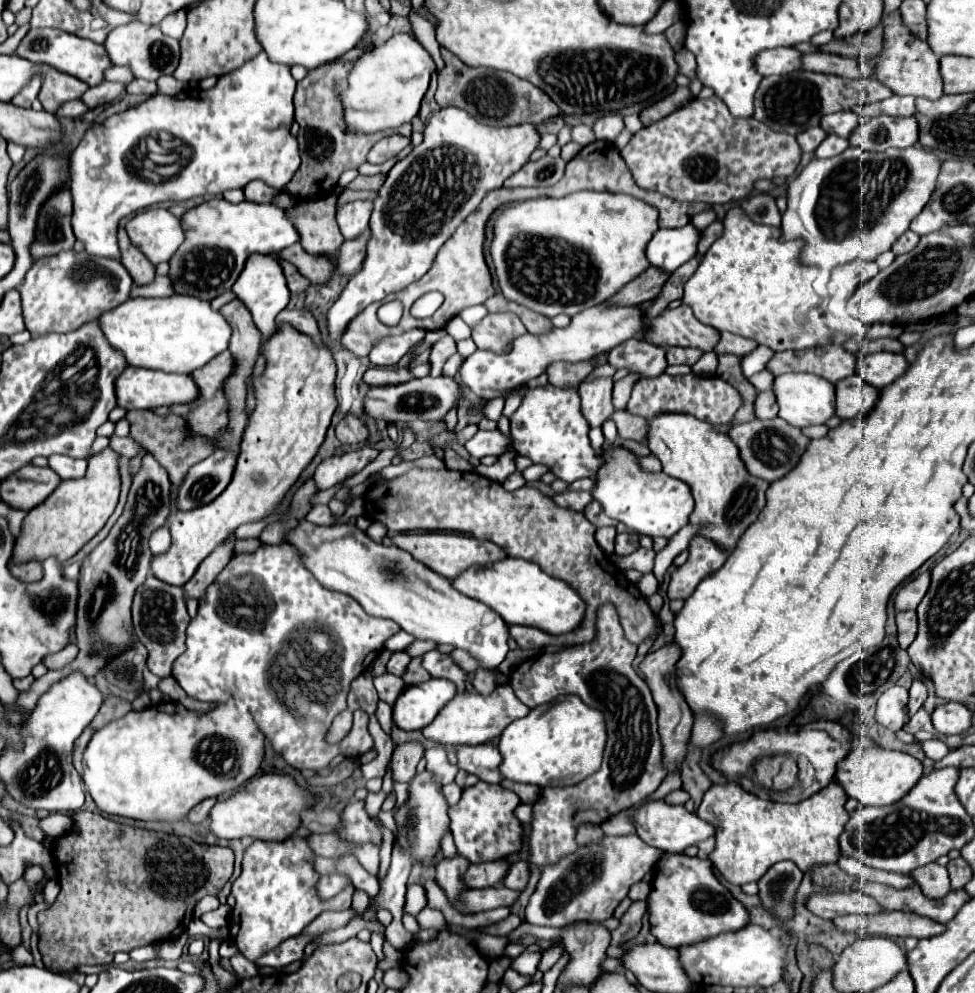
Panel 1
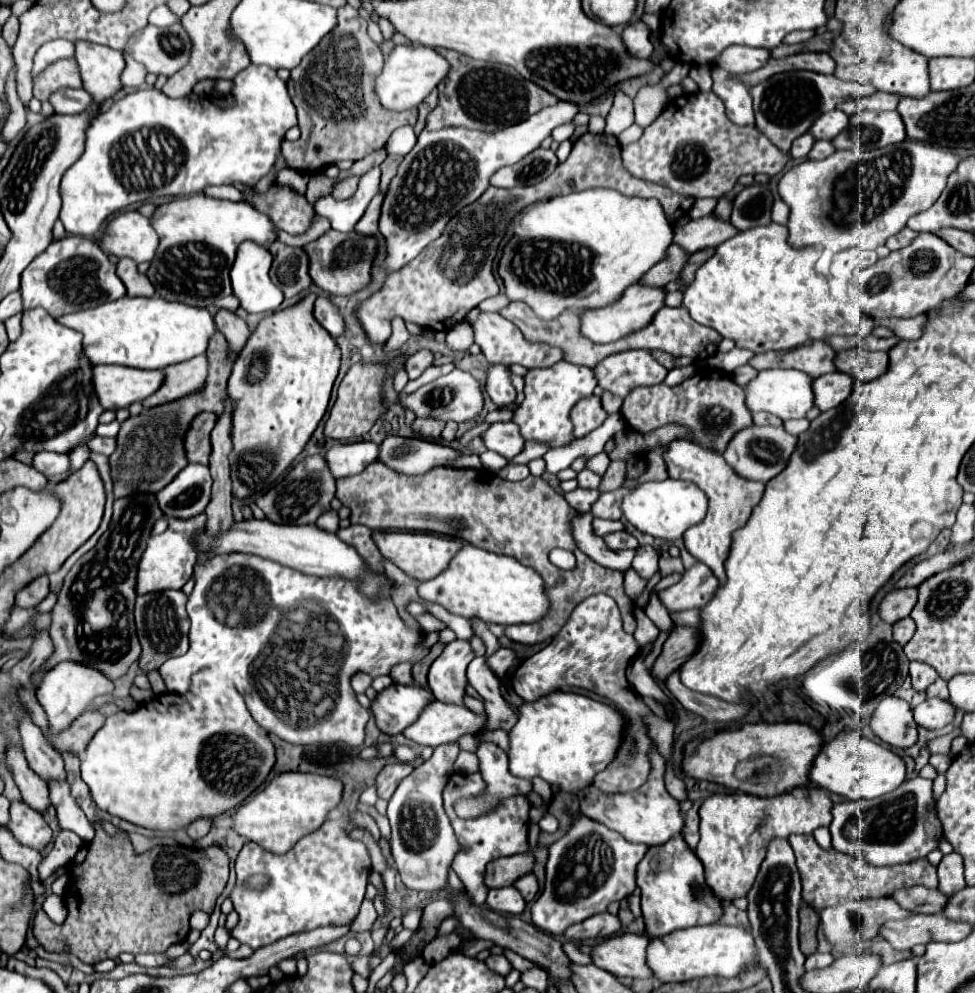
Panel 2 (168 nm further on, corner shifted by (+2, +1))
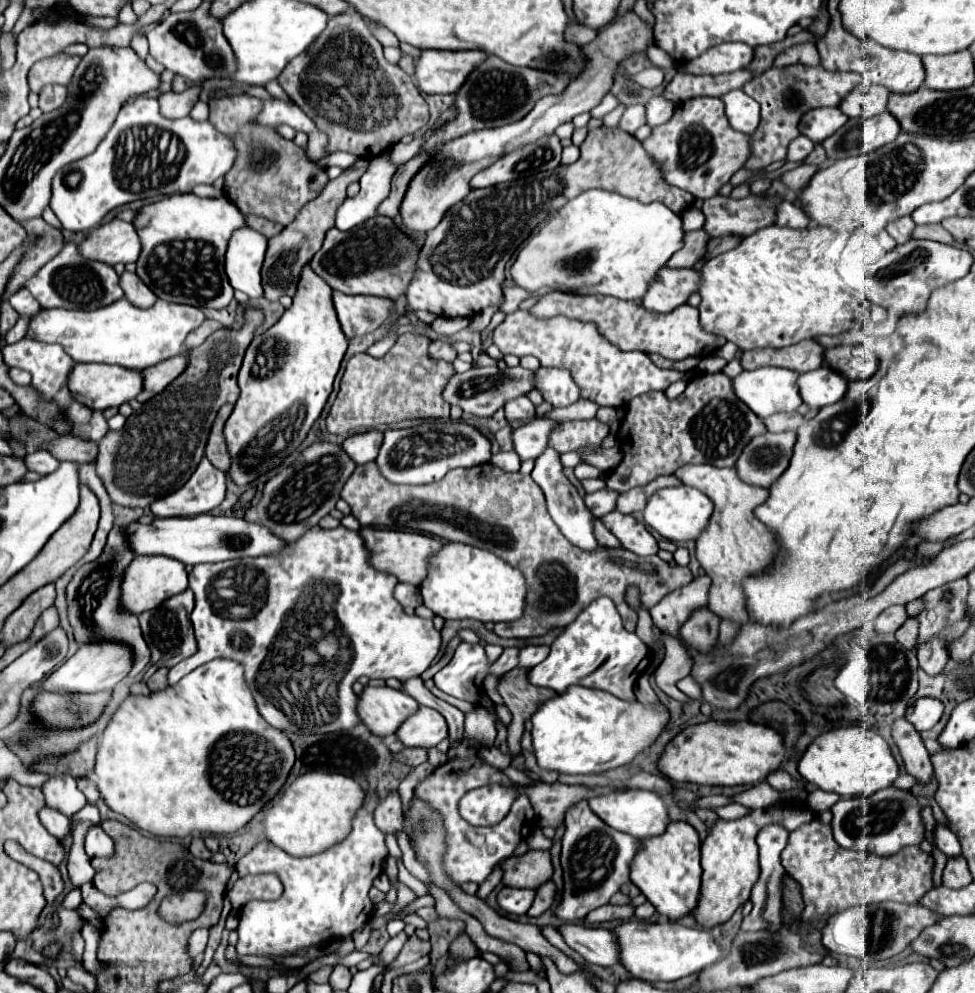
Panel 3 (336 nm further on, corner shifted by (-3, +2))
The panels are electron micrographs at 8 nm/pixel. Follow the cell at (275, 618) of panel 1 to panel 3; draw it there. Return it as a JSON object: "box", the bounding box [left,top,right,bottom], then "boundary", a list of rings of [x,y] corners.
{"box":[168,526,442,736],"boundary":[[[314,526],[298,542],[292,542],[286,552],[276,554],[276,556],[258,556],[258,558],[246,558],[246,560],[226,560],[226,562],[216,562],[216,564],[196,564],[194,570],[190,572],[190,588],[192,588],[194,600],[196,600],[196,606],[194,606],[194,612],[192,612],[190,618],[192,618],[192,624],[194,624],[196,640],[198,640],[198,652],[194,656],[190,656],[188,660],[182,660],[182,662],[178,662],[176,666],[170,668],[168,684],[170,686],[178,684],[180,678],[184,678],[188,672],[202,666],[204,662],[210,662],[212,658],[220,658],[220,656],[232,658],[232,660],[236,660],[236,662],[240,662],[244,666],[244,678],[246,678],[246,684],[248,684],[256,704],[258,704],[258,712],[262,714],[262,718],[270,726],[274,726],[274,728],[278,728],[282,732],[304,734],[304,736],[350,730],[350,728],[354,728],[354,726],[358,726],[362,722],[356,710],[358,696],[353,690],[353,684],[360,676],[384,680],[394,676],[400,681],[408,680],[412,676],[420,676],[440,652],[440,644],[442,644],[440,632],[434,628],[432,620],[424,620],[420,616],[408,616],[404,612],[400,602],[394,598],[396,584],[398,584],[396,576],[384,574],[384,572],[372,568],[368,548],[366,548],[366,542],[362,540],[360,532],[348,530],[344,526],[338,526],[334,530],[324,530],[320,526]]]}

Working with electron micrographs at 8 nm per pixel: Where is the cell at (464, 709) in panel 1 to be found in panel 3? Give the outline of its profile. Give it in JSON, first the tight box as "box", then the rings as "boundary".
{"box":[396,706,448,748],"boundary":[[[420,706],[416,714],[412,714],[396,732],[398,740],[404,746],[420,746],[432,748],[448,736],[446,720],[440,712]]]}

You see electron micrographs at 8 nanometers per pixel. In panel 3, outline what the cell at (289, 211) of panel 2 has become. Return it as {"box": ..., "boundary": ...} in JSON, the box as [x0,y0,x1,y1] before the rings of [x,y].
{"box":[210,94,328,226],"boundary":[[[224,94],[210,98],[210,122],[224,134],[234,138],[238,158],[234,168],[226,174],[226,196],[238,204],[244,214],[262,216],[270,222],[288,226],[294,222],[302,206],[314,200],[326,186],[328,176],[316,168],[308,156],[290,140],[284,140],[278,132],[258,126],[252,120],[262,110],[262,102],[248,94]]]}

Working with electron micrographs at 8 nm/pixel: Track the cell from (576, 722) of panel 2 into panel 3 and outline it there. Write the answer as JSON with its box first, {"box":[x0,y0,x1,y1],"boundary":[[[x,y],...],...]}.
{"box":[532,686,668,774],"boundary":[[[570,686],[564,694],[546,700],[532,714],[532,750],[538,758],[538,766],[544,770],[556,770],[560,774],[602,774],[630,764],[638,752],[648,748],[660,736],[668,718],[668,710],[662,704],[644,706],[636,700],[624,702],[604,690]]]}

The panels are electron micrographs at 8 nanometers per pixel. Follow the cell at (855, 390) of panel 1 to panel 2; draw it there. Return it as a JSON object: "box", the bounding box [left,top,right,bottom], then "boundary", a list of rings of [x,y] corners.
{"box":[813,373,853,411],"boundary":[[[825,373],[817,379],[813,379],[813,403],[815,407],[819,407],[821,411],[833,409],[837,405],[841,405],[853,391],[853,377],[849,377],[847,373]]]}

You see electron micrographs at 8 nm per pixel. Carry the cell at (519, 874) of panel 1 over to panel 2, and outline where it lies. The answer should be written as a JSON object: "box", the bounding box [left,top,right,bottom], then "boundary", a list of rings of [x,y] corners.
{"box":[515,873,539,903],"boundary":[[[533,873],[521,877],[521,881],[517,881],[515,887],[519,889],[519,893],[523,895],[523,899],[525,899],[527,903],[531,903],[531,901],[535,899],[537,891],[539,891],[539,883],[537,883],[537,877],[535,877]]]}

